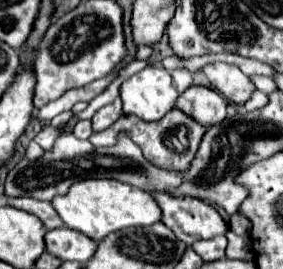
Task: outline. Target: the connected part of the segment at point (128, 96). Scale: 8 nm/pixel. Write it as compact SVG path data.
M150 65L120 85L124 115L136 115L144 121L158 121L174 109L178 91L164 67Z

